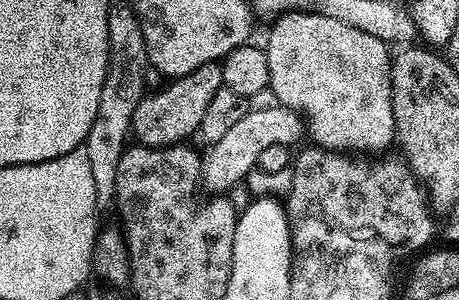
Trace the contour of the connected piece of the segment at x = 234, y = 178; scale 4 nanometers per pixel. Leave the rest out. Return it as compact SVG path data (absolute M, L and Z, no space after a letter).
M271 104L266 108L245 111L238 120L222 136L221 140L211 143L201 159L201 181L205 191L228 192L231 186L236 186L247 177L252 169L257 167L259 153L269 145L282 144L286 147L297 145L301 136L305 135L306 124L303 117L295 110L279 104Z

